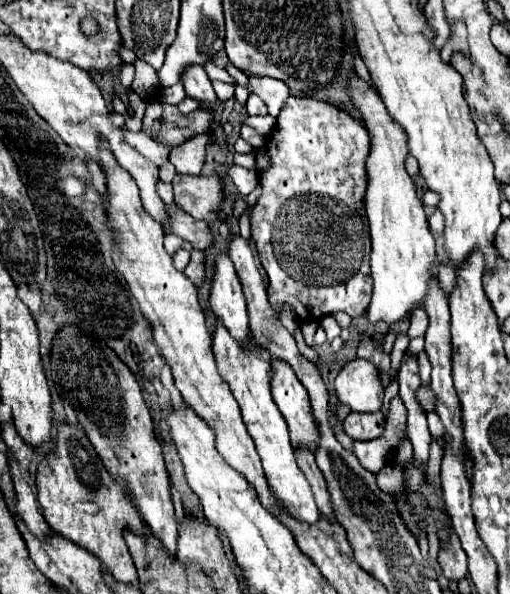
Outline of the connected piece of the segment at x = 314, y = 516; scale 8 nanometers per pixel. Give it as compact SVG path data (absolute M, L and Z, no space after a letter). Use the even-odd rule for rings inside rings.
M218 324L216 332L214 332L214 358L218 364L218 372L220 376L230 384L230 390L236 398L236 402L240 404L242 410L242 420L248 428L250 438L256 444L258 456L262 460L262 468L266 472L268 484L274 490L274 494L280 498L282 506L300 522L316 522L320 518L318 514L318 506L312 498L310 486L302 474L302 470L296 466L296 458L294 458L294 450L288 438L288 426L284 422L284 416L280 414L278 406L274 406L272 402L272 394L270 394L270 386L268 386L268 362L260 358L260 350L258 344L250 344L248 348L240 346L230 334L228 330L224 330L224 326Z

